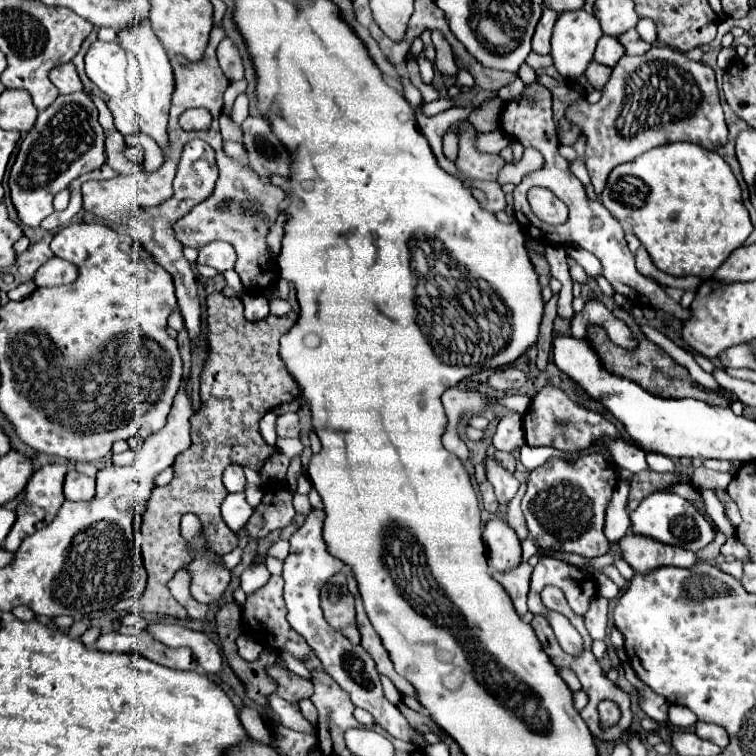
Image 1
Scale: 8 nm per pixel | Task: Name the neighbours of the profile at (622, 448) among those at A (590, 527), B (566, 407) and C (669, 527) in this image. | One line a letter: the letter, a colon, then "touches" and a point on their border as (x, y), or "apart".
A: touches (613, 463)
B: touches (611, 437)
C: apart

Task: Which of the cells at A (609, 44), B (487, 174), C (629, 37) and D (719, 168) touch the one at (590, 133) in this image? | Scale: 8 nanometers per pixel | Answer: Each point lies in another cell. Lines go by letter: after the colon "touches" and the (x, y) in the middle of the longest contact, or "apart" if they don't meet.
A: touches (618, 60)
B: apart
C: touches (639, 54)
D: touches (653, 148)

